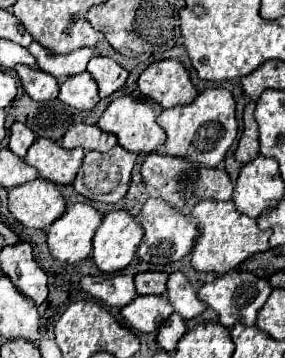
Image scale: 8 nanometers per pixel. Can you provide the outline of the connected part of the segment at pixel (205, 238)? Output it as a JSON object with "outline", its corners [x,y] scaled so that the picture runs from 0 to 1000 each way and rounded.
{"outline":[[[726,559],[698,564],[670,603],[691,620],[691,676],[677,687],[677,721],[670,743],[691,760],[754,760],[754,765],[796,765],[804,754],[825,754],[846,732],[860,732],[874,715],[895,704],[930,704],[944,698],[944,642],[909,642],[902,620],[846,592],[825,587],[825,570],[804,564],[761,564],[761,559]]]}

